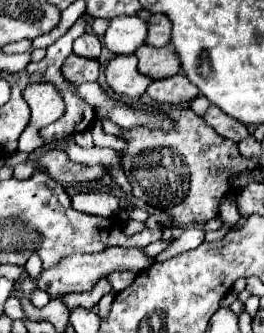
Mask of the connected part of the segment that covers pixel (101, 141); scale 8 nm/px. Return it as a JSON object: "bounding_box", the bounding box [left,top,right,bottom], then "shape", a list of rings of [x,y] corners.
{"bounding_box":[89,119,126,151],"shape":[[[99,119],[93,121],[89,130],[91,131],[93,142],[96,147],[108,147],[120,151],[126,146],[126,141],[124,139],[103,132]]]}

